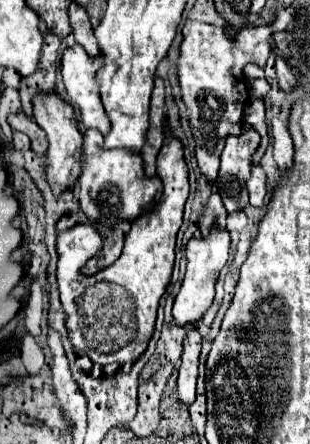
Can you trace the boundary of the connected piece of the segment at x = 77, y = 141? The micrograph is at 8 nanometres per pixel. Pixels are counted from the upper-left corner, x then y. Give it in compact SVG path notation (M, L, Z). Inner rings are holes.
M47 93L47 95L39 95L35 97L33 103L33 119L37 121L37 125L47 133L47 141L49 141L49 149L45 153L45 175L47 175L47 183L51 185L51 191L55 193L55 197L59 197L61 193L73 189L73 185L77 183L83 163L83 135L77 129L77 119L73 113L73 107L69 103L65 103L63 99L59 99L55 93Z

